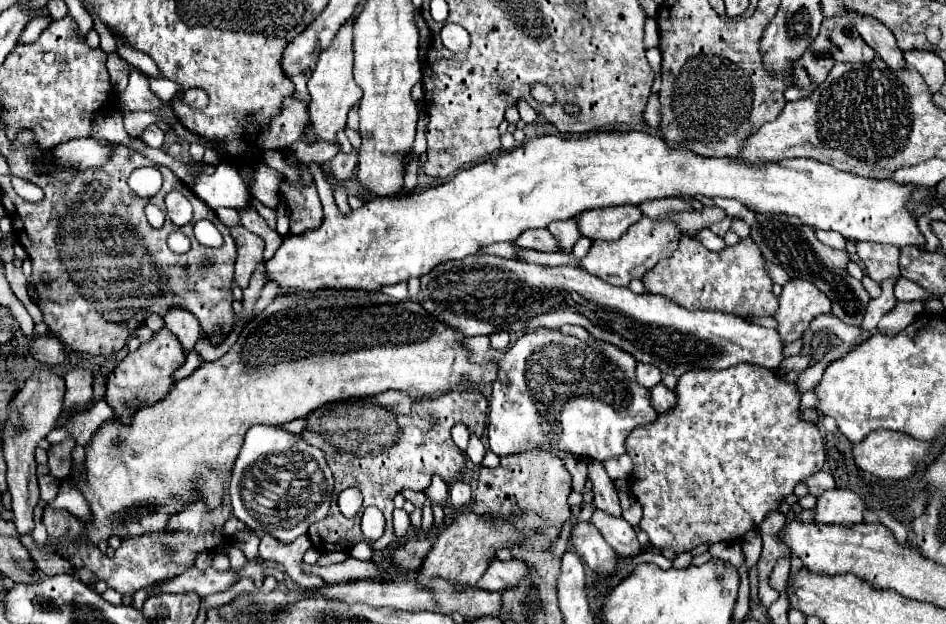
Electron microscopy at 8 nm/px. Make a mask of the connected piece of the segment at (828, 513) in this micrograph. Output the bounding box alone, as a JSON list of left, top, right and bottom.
[816,488,866,526]

